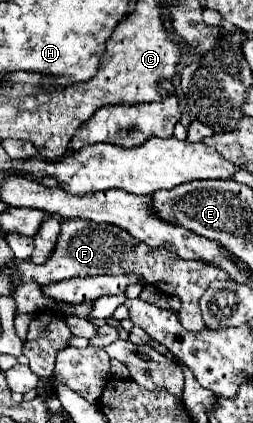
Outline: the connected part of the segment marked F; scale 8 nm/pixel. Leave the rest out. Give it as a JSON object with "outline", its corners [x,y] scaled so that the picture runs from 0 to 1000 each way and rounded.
{"outline":[[[249,518],[249,556],[225,570],[209,603],[170,626],[115,617],[67,617],[67,641],[91,669],[138,660],[154,674],[194,674],[209,664],[249,664],[281,655],[352,655],[352,650],[549,650],[565,669],[628,678],[652,697],[692,697],[715,707],[708,759],[739,783],[802,783],[810,764],[787,735],[787,707],[802,688],[850,660],[913,660],[866,631],[834,631],[787,617],[731,617],[676,598],[628,598],[573,574],[526,565],[502,546],[423,532],[360,527],[328,518]]]}

